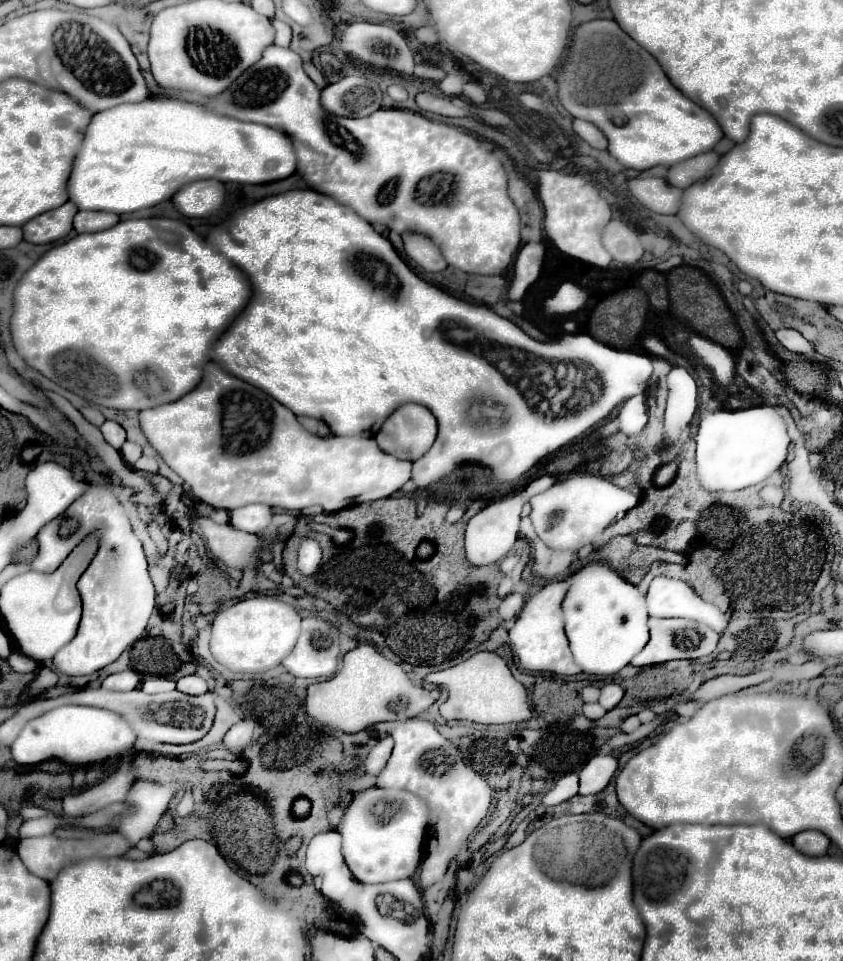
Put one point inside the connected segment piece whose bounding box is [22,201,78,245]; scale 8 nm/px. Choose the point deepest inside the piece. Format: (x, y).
(53, 225)

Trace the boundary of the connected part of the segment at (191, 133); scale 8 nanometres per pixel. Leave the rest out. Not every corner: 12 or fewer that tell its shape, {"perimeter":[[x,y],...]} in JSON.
{"perimeter":[[178,97],[100,111],[68,179],[132,213],[296,171],[290,137]]}

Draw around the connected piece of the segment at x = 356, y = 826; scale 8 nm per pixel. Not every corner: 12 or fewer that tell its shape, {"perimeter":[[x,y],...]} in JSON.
{"perimeter":[[410,791],[354,793],[338,825],[360,883],[412,877],[428,811]]}

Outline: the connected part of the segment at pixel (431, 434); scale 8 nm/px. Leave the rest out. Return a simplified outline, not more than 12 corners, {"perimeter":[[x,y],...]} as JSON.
{"perimeter":[[404,403],[384,421],[376,443],[416,461],[432,447],[436,417]]}

